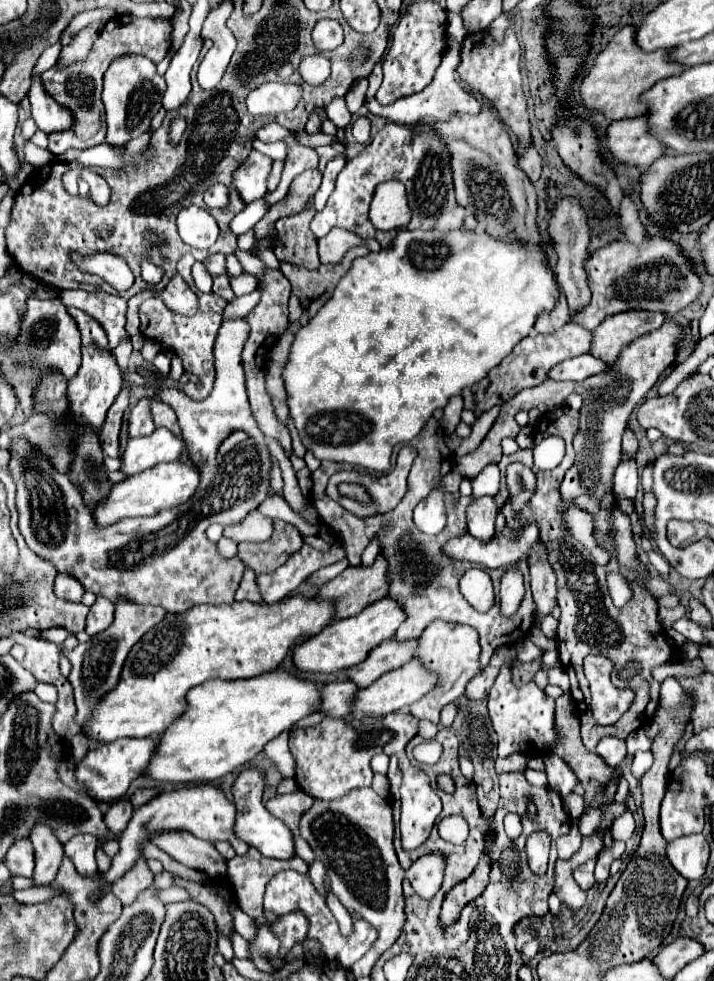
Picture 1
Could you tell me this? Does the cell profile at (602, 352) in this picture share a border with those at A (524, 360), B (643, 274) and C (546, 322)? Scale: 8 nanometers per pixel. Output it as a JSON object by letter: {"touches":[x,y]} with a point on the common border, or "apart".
{"A":{"touches":[590,341]},"B":{"touches":[629,310]},"C":"apart"}

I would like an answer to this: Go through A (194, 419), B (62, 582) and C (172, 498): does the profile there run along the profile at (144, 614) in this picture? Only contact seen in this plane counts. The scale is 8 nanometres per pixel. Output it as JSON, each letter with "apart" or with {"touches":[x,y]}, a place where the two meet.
{"A":{"touches":[141,604]},"B":"apart","C":"apart"}

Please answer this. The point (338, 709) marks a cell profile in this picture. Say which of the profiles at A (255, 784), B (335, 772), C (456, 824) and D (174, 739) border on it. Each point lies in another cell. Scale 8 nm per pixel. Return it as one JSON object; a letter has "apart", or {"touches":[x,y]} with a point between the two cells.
{"A":"apart","B":{"touches":[337,717]},"C":"apart","D":{"touches":[319,698]}}

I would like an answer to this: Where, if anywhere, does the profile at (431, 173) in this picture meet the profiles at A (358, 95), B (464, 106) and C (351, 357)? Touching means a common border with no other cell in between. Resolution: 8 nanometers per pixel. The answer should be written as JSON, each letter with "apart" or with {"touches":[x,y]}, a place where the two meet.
{"A":"apart","B":{"touches":[407,123]},"C":{"touches":[433,229]}}

